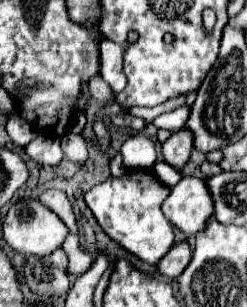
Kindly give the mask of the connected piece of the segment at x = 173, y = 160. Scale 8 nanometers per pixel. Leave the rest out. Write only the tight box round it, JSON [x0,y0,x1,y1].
[163,129,193,171]

